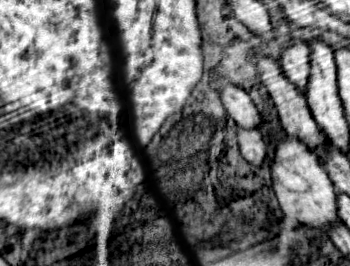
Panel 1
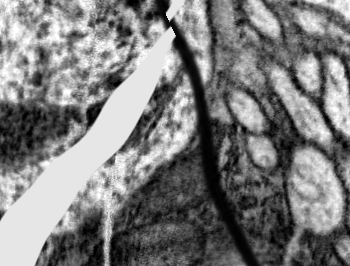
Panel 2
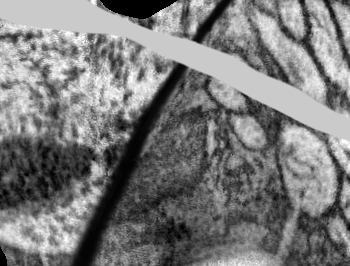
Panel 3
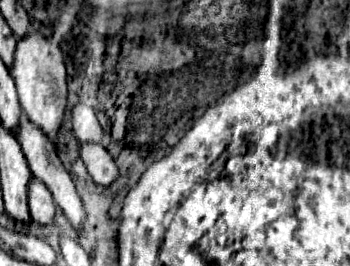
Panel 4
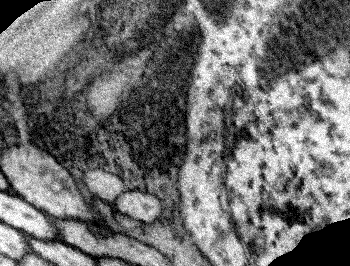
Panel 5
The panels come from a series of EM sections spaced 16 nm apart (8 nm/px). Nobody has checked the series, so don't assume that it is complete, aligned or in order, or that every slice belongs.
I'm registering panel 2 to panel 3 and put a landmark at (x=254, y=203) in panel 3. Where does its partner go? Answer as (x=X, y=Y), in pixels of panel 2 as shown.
(x=258, y=219)

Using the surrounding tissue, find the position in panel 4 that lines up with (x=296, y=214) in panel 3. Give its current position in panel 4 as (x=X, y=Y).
(x=55, y=37)

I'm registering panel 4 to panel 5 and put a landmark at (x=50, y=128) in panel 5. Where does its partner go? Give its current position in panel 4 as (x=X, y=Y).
(x=82, y=49)

